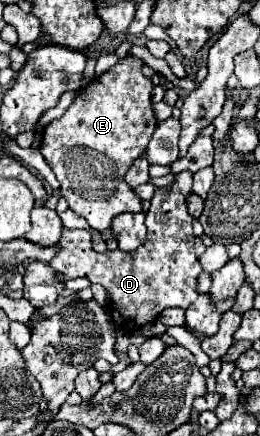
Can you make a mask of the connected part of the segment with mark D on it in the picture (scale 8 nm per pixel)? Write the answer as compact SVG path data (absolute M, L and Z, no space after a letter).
M183 171L177 175L175 183L169 187L155 189L151 197L151 207L147 211L147 241L135 251L125 253L121 249L97 253L91 247L87 231L69 231L63 229L61 251L55 255L55 261L49 265L63 279L87 277L91 283L99 283L109 291L109 311L117 325L127 329L139 329L145 323L157 319L165 307L187 309L197 297L197 279L203 273L199 259L193 251L193 217L187 211L185 197L191 193L193 173Z

